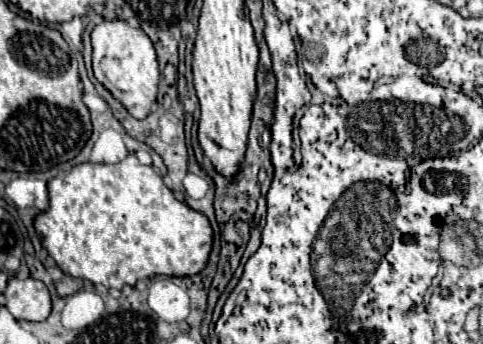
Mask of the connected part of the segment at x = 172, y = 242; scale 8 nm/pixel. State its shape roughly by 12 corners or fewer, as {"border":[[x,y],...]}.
{"border":[[135,153],[47,183],[35,219],[71,277],[197,275],[209,219]]}

